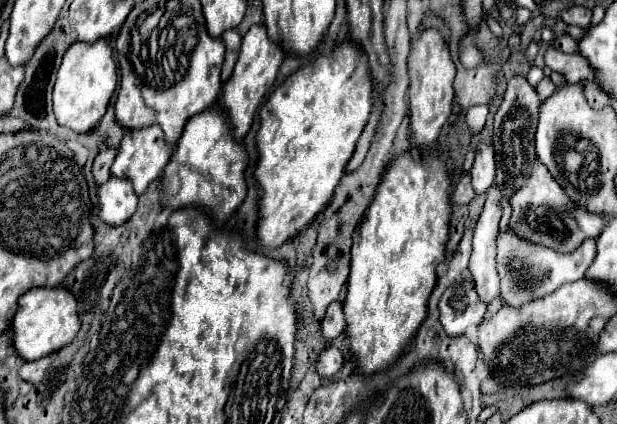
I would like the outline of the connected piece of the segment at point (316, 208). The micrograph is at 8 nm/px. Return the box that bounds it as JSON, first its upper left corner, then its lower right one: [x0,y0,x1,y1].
[255,42,371,248]

